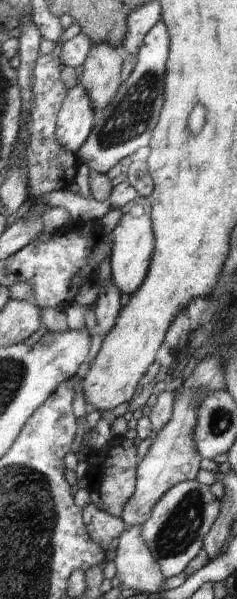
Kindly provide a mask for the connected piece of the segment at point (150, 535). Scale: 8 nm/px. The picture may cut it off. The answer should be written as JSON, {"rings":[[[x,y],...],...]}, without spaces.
{"rings":[[[197,480],[177,482],[153,506],[147,521],[141,524],[141,538],[163,577],[181,573],[202,548],[203,537],[219,513],[220,502],[209,491],[209,486]]]}

